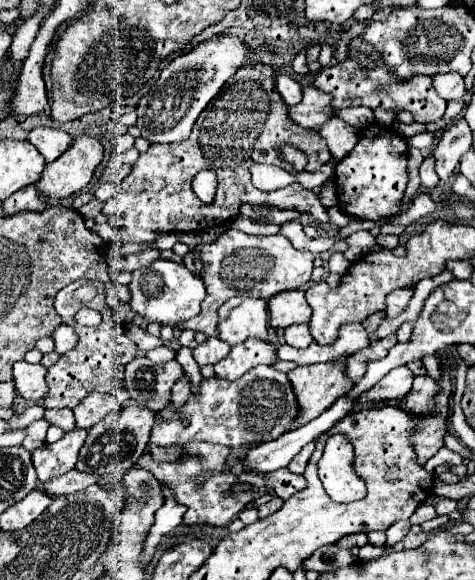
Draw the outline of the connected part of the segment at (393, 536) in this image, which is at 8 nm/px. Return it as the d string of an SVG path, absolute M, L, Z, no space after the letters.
M394 522L394 526L390 526L390 530L386 530L386 546L394 546L396 542L400 542L410 530L410 522Z

